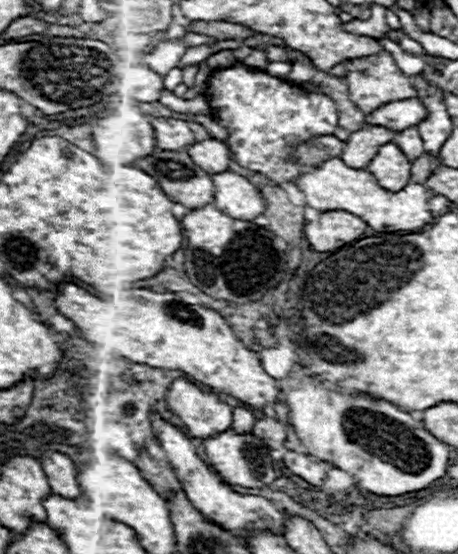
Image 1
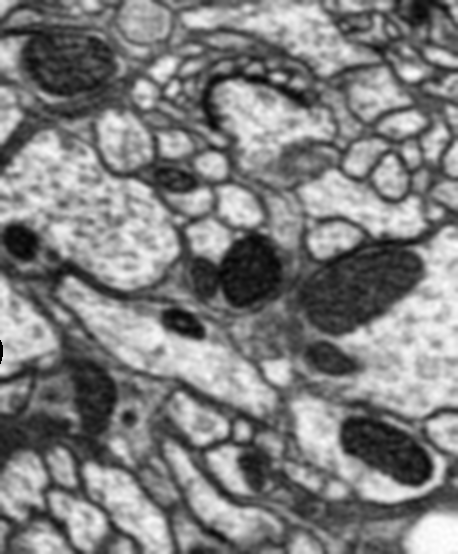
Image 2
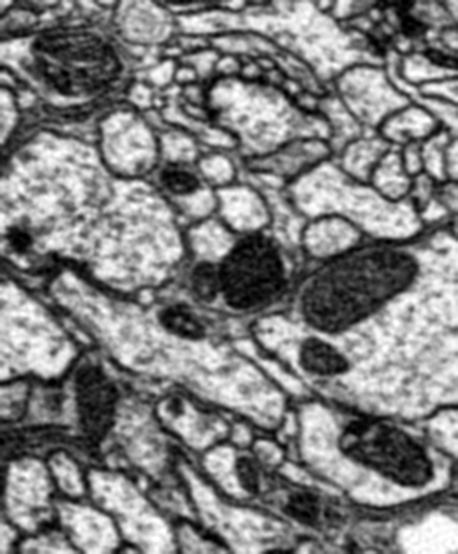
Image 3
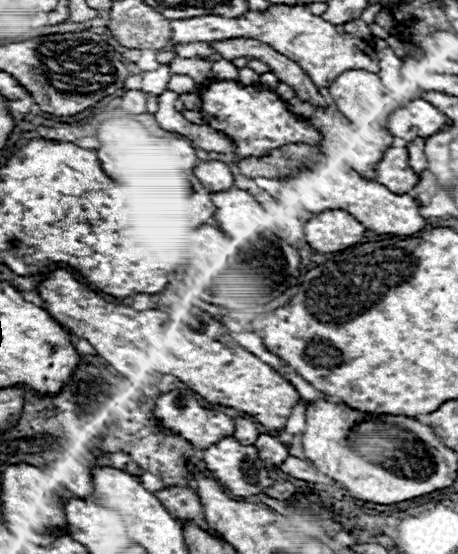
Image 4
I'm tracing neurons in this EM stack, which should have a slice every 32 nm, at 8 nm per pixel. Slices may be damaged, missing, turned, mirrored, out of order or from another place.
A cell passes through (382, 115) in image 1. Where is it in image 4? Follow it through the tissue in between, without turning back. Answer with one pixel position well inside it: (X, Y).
(419, 119)

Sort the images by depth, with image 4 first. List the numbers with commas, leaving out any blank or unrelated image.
4, 3, 2, 1

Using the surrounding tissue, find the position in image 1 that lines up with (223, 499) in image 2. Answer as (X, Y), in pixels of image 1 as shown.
(223, 490)

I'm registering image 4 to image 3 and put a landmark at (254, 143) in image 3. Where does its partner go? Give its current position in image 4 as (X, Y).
(250, 148)

